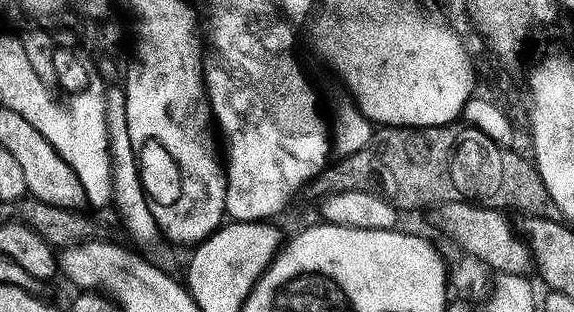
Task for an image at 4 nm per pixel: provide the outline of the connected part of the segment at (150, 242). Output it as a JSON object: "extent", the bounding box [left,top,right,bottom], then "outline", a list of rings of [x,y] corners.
{"extent":[107,119,175,270],"outline":[[[108,119],[107,135],[111,146],[111,199],[113,208],[119,211],[123,224],[129,235],[135,239],[134,247],[141,255],[164,270],[174,269],[175,256],[171,253],[172,245],[168,243],[147,205],[147,196],[143,192],[143,183],[139,177],[139,158],[135,155],[131,139],[127,133],[126,119]]]}

